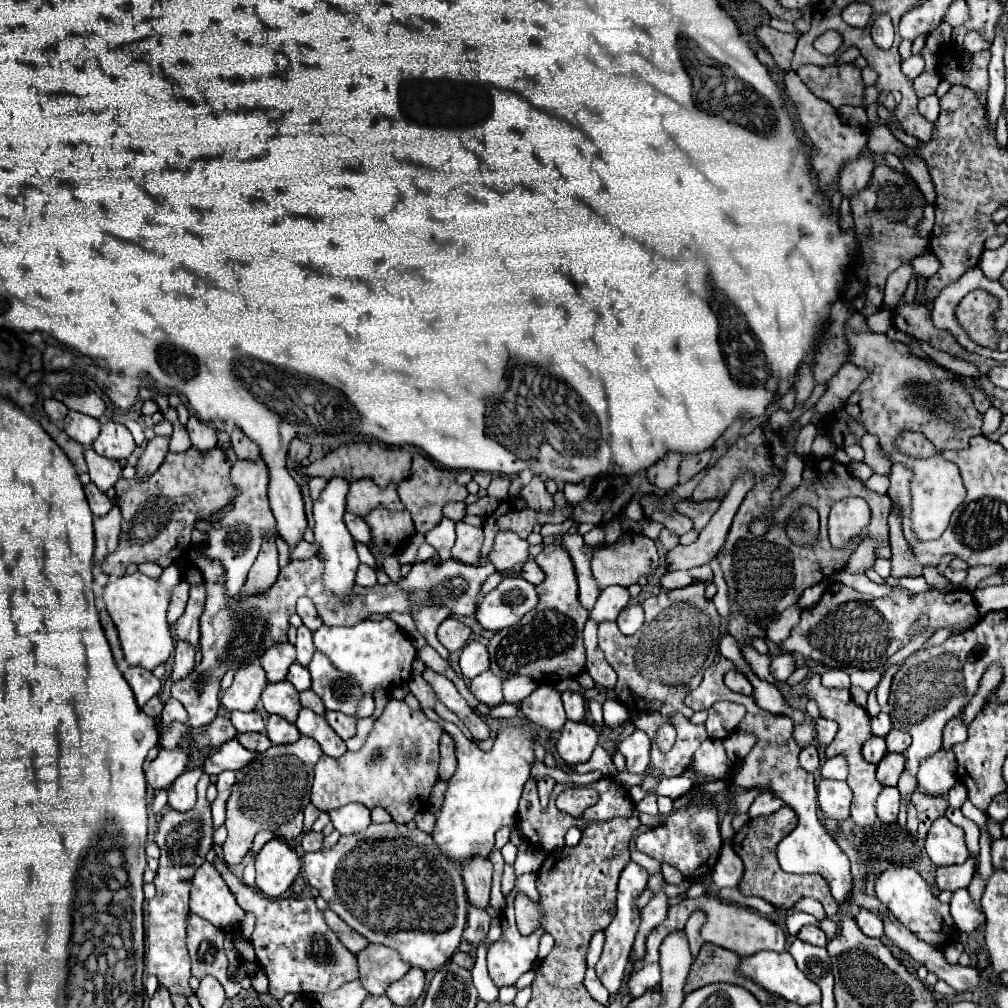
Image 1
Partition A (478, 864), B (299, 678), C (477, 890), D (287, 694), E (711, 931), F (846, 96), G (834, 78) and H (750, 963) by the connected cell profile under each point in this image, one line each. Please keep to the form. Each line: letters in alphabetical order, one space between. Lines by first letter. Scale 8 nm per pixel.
A C
B
D
E
F G
H

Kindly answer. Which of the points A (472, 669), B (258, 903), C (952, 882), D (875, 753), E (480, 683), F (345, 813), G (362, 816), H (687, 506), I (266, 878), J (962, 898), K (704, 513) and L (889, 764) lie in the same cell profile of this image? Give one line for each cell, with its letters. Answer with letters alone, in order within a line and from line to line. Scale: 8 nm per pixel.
A
B
C
D
E
F G
H K
I
J
L

